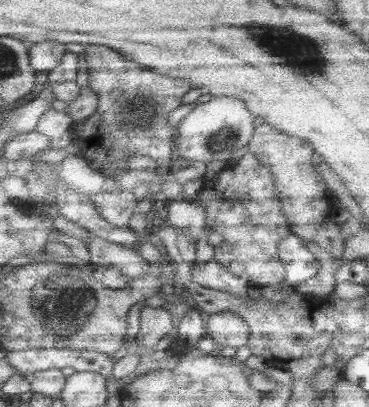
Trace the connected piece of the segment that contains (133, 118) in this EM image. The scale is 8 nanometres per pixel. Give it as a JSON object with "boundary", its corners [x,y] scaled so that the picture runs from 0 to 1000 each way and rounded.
{"boundary":[[[236,111],[225,125],[247,170],[241,214],[268,233],[268,263],[252,287],[198,302],[198,351],[214,361],[214,381],[236,391],[257,420],[333,430],[350,425],[344,386],[393,381],[409,386],[431,415],[463,415],[463,400],[480,391],[474,346],[480,307],[453,297],[458,278],[496,258],[501,229],[518,219],[501,199],[442,189],[398,160],[355,150],[317,120],[285,111]]]}

